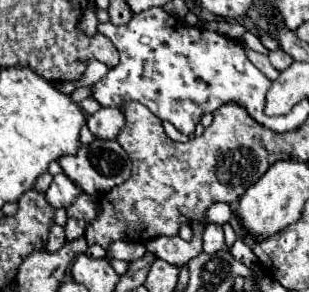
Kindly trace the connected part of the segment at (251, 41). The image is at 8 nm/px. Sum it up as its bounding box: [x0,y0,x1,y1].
[242,31,269,55]

